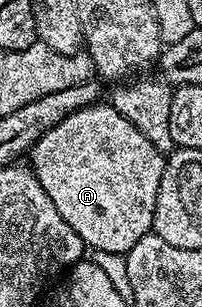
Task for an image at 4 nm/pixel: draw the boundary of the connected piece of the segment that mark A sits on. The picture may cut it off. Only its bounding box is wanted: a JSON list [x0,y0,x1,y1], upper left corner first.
[30,104,166,255]

